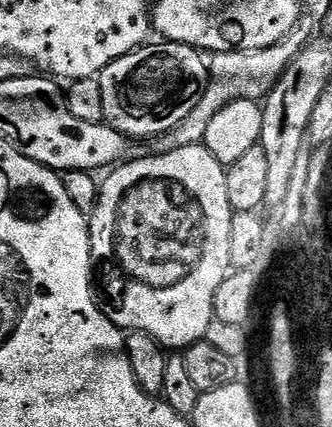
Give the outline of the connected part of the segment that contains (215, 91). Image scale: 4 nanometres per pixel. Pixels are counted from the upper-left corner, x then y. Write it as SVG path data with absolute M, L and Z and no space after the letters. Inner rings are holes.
M304 17L298 22L296 29L292 29L292 33L284 37L284 41L276 41L276 45L268 45L268 49L217 52L208 63L210 84L206 86L200 105L196 105L196 109L192 109L192 113L188 113L188 117L184 117L180 125L173 127L157 141L151 142L148 147L149 154L163 155L169 151L184 149L193 143L201 144L206 138L208 124L212 121L212 117L216 117L216 113L220 113L220 109L224 109L224 105L232 101L237 99L265 100L270 90L278 84L280 77L288 69L288 65L292 65L292 61L296 61L296 57L306 48L306 44L311 42L313 35L310 34L313 31L313 21L310 17Z

